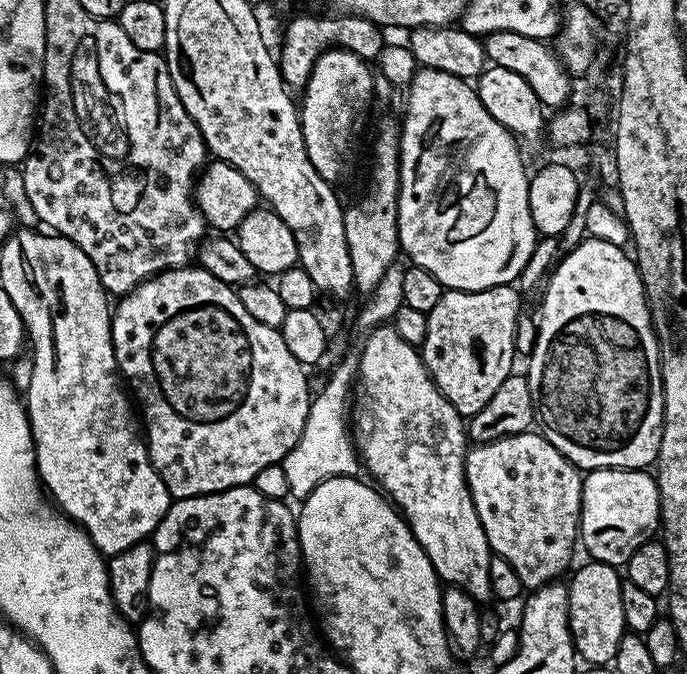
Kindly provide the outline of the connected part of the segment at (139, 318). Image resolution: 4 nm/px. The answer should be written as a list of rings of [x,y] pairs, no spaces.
[[[199,266],[168,268],[165,272],[142,281],[137,288],[130,289],[124,296],[119,297],[117,304],[120,305],[115,305],[112,313],[112,345],[116,355],[116,367],[120,369],[121,377],[126,381],[138,405],[138,412],[142,417],[142,436],[148,445],[150,462],[162,482],[166,482],[166,490],[172,497],[185,500],[191,496],[205,496],[227,488],[251,485],[258,470],[266,470],[266,466],[283,462],[286,454],[294,450],[298,438],[302,438],[302,426],[306,426],[310,403],[305,365],[300,364],[294,354],[290,354],[286,342],[282,342],[280,329],[262,326],[262,322],[256,321],[247,312],[246,306],[242,306],[240,301],[239,291],[233,285],[214,278],[214,274]]]

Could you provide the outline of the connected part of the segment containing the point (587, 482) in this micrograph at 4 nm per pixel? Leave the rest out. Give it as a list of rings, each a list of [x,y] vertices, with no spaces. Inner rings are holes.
[[[594,468],[583,477],[584,485],[582,486],[582,506],[580,507],[580,531],[578,533],[579,543],[584,544],[584,548],[589,552],[591,559],[598,564],[610,564],[613,566],[627,565],[628,559],[642,546],[647,540],[653,539],[657,535],[660,523],[660,487],[656,485],[655,475],[651,471],[641,470],[638,468]]]

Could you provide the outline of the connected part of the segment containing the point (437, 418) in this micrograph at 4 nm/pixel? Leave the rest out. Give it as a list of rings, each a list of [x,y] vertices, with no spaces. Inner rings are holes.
[[[381,326],[375,328],[367,333],[363,339],[364,349],[360,352],[360,388],[364,393],[357,400],[354,400],[354,443],[358,449],[358,455],[363,467],[366,469],[366,472],[373,476],[371,479],[383,489],[387,499],[395,505],[400,515],[403,516],[409,530],[414,534],[414,538],[422,546],[422,550],[426,550],[426,554],[430,558],[430,562],[441,581],[445,585],[455,586],[461,588],[462,591],[468,592],[477,602],[484,602],[484,599],[489,599],[492,596],[492,591],[490,590],[490,558],[494,553],[488,547],[488,539],[482,530],[482,522],[478,518],[478,510],[472,501],[472,495],[468,489],[466,474],[464,473],[464,457],[470,447],[465,417],[460,415],[459,407],[451,404],[440,392],[440,385],[428,373],[425,357],[421,353],[420,356],[416,353],[419,352],[417,345],[406,342],[406,338],[402,338],[396,333],[395,327]]]

